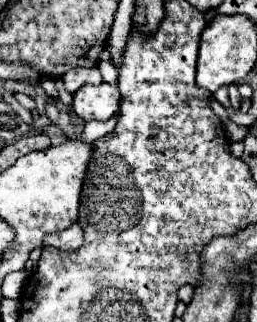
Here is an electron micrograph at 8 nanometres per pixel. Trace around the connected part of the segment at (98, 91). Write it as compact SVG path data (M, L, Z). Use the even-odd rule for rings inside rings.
M108 83L84 85L74 93L72 107L76 115L80 115L84 121L108 121L120 109L120 89L118 85Z

